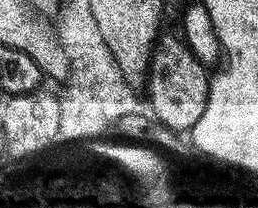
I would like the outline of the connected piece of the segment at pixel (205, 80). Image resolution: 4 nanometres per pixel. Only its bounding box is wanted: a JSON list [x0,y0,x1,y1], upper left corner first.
[145,33,211,134]

